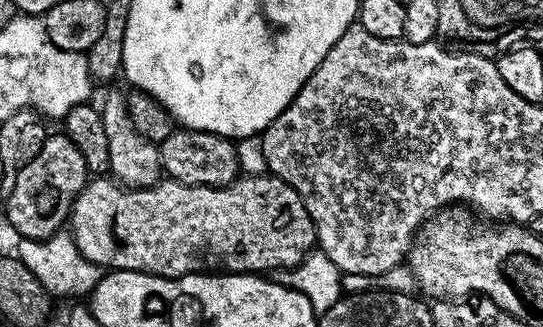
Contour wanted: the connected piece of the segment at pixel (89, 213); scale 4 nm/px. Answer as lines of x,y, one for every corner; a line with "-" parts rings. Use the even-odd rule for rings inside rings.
267,172
253,173
251,176
237,177
235,182
228,186
187,186
185,182
176,182
170,177
156,182
153,186
137,186
125,188
111,176
96,176
84,183
80,194
72,202
70,215
70,233
76,242
78,252
92,261
98,267
113,270
137,270
143,274
157,274
163,278
181,278
183,274
199,274
201,272
216,272
223,268
228,272
271,272
280,267
293,267
299,265
305,257
311,254
316,246
316,233
306,212
306,204
280,178
274,178

